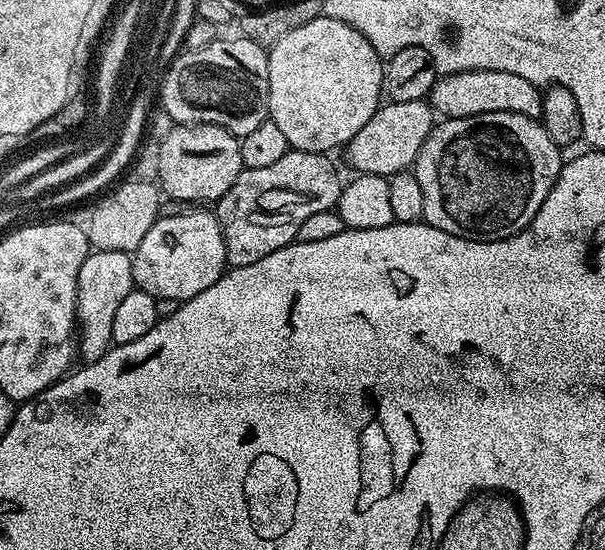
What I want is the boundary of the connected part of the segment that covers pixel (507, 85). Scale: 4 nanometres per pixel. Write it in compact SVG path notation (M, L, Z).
M461 70L455 74L443 74L430 89L430 109L443 119L471 118L484 112L516 112L520 116L541 119L543 91L516 72L495 70Z

